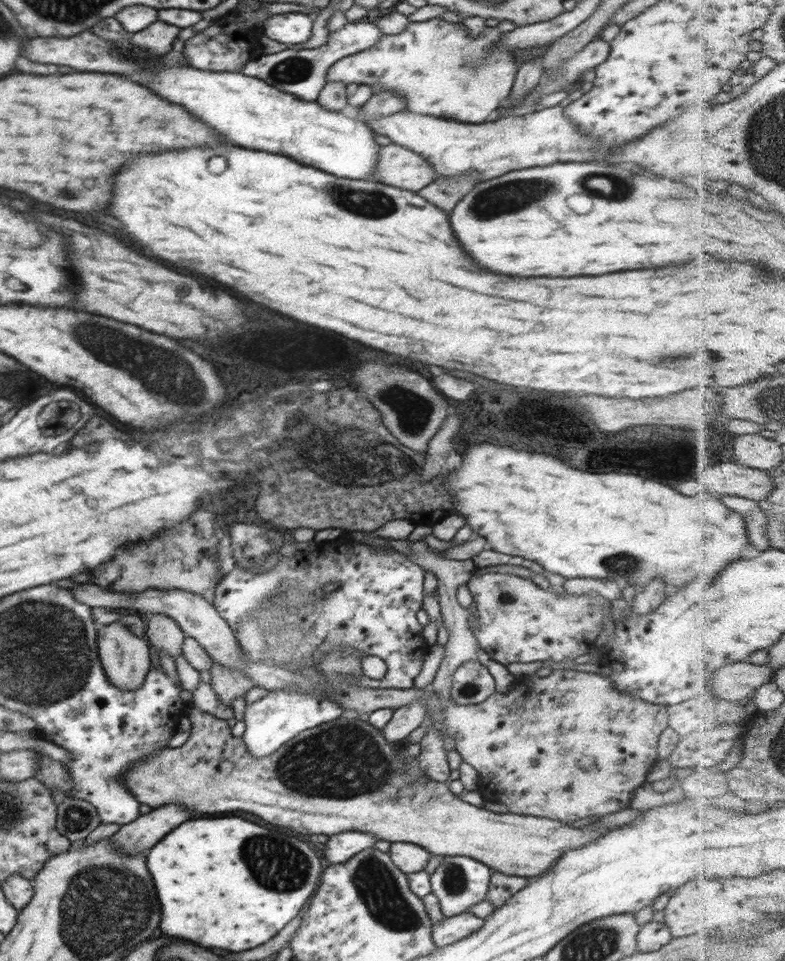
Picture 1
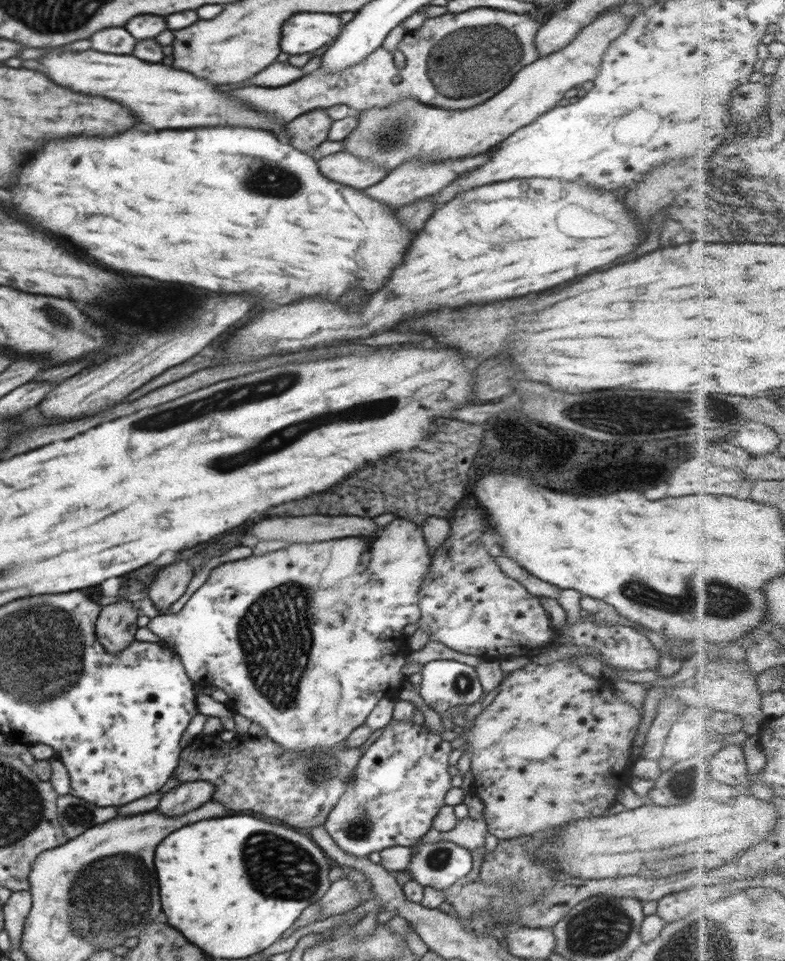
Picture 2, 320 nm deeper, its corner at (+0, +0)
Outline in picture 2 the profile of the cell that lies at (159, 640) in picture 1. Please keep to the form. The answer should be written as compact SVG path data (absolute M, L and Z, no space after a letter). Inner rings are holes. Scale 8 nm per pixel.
M188 561L164 566L158 572L148 595L160 615L167 615L170 607L183 596L193 575L193 565Z

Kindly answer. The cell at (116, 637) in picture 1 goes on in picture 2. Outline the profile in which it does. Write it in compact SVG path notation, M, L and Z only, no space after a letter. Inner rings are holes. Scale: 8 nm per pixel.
M121 597L118 602L102 607L95 624L97 642L102 644L108 654L114 654L114 656L118 657L135 642L135 634L139 628L136 622L140 615L141 611L137 603L129 602Z

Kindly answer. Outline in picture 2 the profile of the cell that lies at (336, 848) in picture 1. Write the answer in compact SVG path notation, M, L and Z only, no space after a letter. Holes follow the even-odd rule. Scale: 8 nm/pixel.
M392 720L360 757L351 785L329 812L323 827L342 850L359 857L367 857L372 852L392 846L416 845L432 828L439 810L445 805L444 796L452 788L448 758L454 752L450 741L443 740L440 733L432 732L425 723Z

